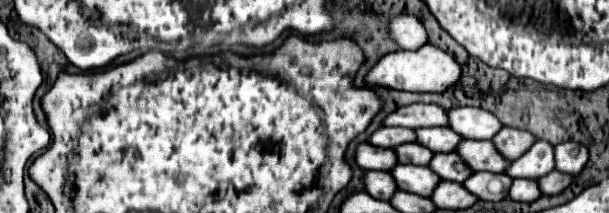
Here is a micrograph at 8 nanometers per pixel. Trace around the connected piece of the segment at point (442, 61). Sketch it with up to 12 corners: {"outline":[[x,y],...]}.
{"outline":[[432,44],[386,54],[366,82],[408,92],[444,92],[460,64]]}

